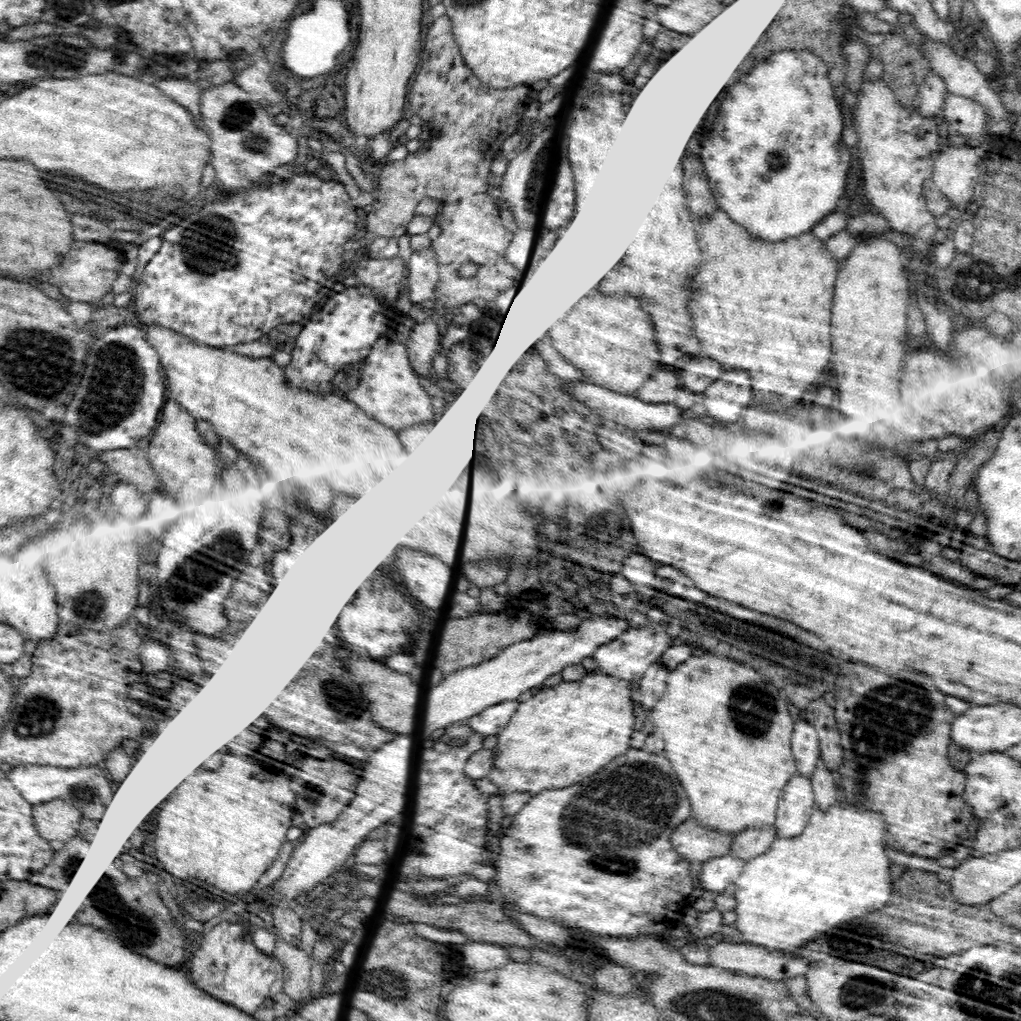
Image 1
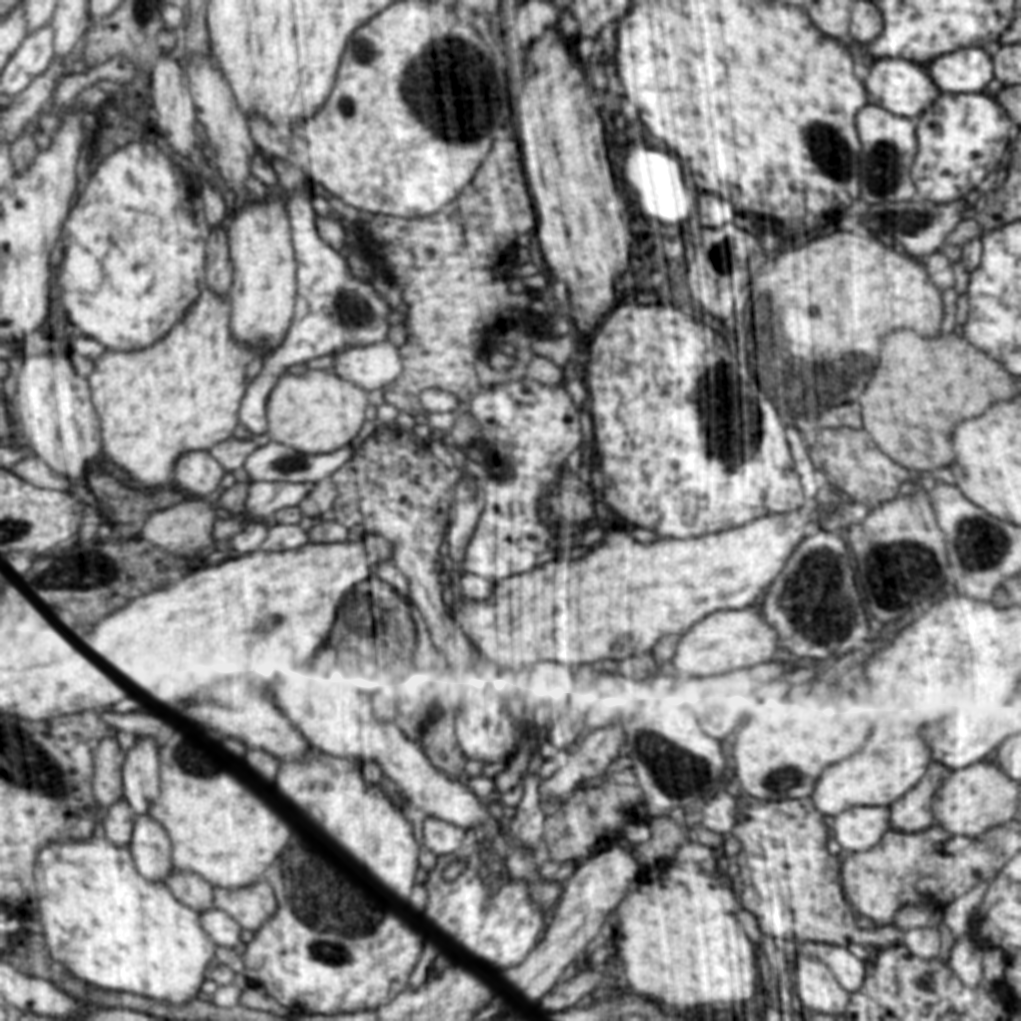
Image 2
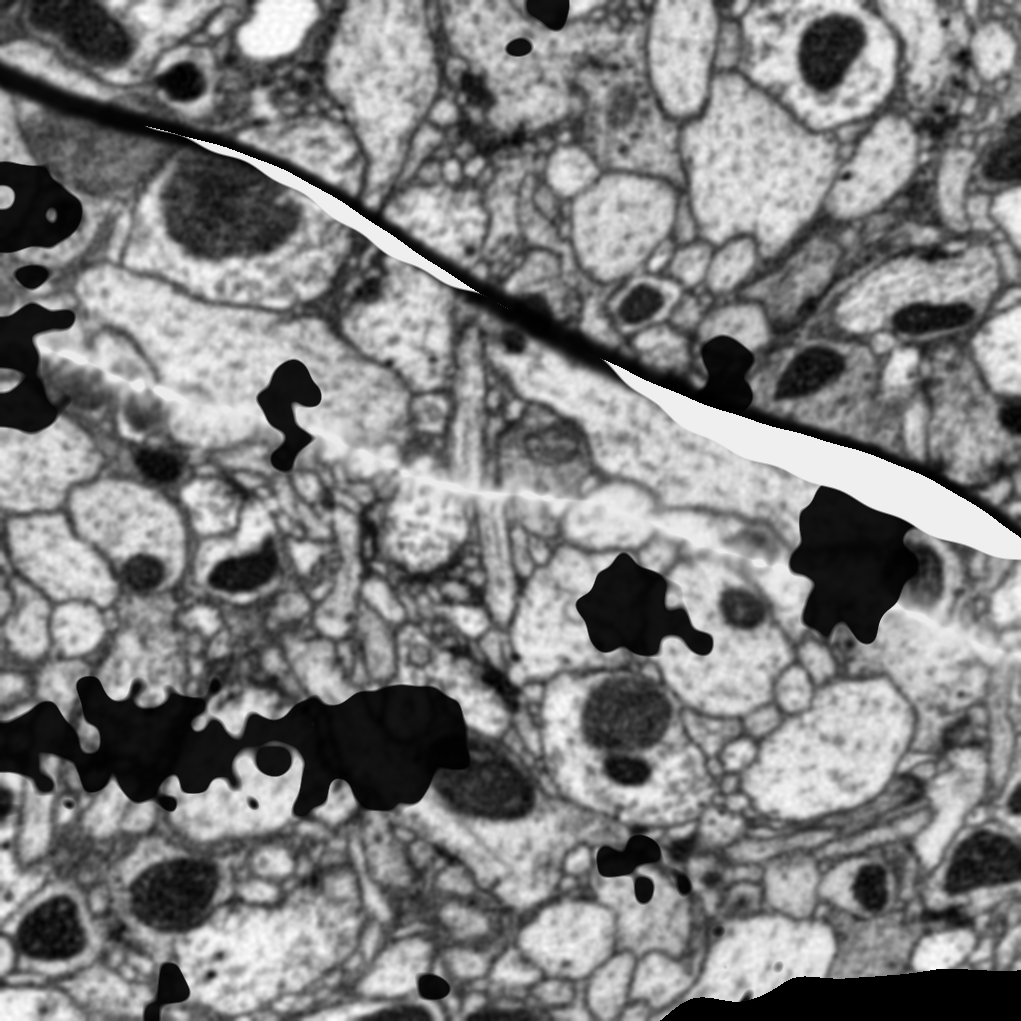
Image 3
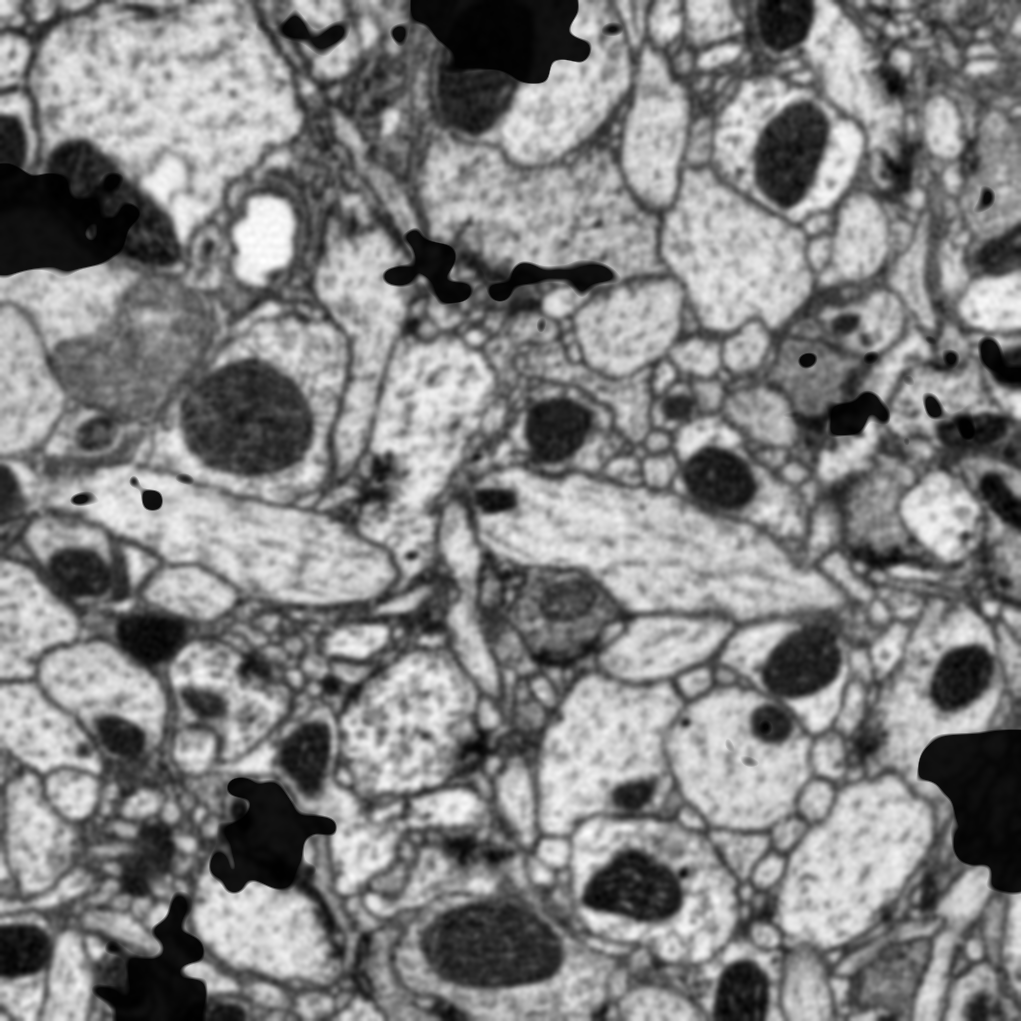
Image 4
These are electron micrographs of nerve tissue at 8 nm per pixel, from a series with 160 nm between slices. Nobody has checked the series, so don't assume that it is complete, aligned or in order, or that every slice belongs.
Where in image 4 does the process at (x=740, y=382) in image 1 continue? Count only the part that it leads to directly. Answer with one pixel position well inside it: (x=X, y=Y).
(x=743, y=355)

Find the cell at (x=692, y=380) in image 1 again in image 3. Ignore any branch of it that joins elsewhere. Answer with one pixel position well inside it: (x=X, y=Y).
(x=692, y=263)

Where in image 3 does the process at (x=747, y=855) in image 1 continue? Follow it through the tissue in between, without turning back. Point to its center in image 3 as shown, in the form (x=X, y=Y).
(x=762, y=723)

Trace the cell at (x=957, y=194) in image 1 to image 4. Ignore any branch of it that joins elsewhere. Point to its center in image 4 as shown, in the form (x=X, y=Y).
(x=942, y=130)

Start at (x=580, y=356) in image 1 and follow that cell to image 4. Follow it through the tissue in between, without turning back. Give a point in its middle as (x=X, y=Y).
(x=623, y=328)

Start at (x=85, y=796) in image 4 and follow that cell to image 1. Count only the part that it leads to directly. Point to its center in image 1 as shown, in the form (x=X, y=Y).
(x=2, y=644)

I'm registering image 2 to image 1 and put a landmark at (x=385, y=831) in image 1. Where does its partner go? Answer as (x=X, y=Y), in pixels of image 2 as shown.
(x=535, y=945)

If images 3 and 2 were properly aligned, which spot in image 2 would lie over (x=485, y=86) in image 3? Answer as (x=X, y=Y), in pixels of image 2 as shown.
(x=480, y=270)

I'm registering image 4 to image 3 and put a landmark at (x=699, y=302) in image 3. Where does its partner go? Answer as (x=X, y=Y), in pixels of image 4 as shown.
(x=720, y=402)

